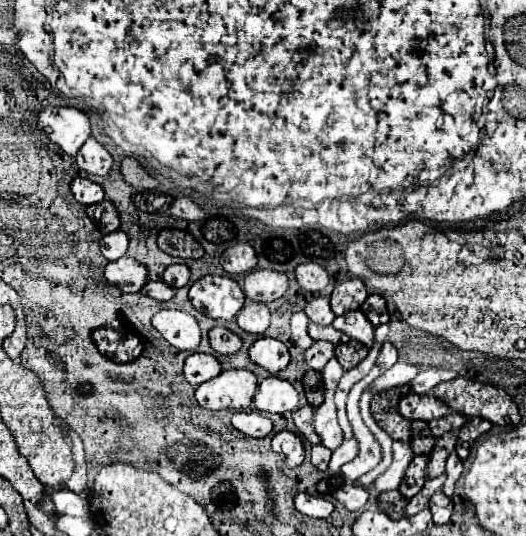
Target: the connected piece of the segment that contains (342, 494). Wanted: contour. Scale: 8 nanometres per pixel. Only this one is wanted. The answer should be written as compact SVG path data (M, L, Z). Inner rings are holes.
M342 485L334 491L334 499L346 505L348 511L358 511L368 501L368 491L360 485Z

